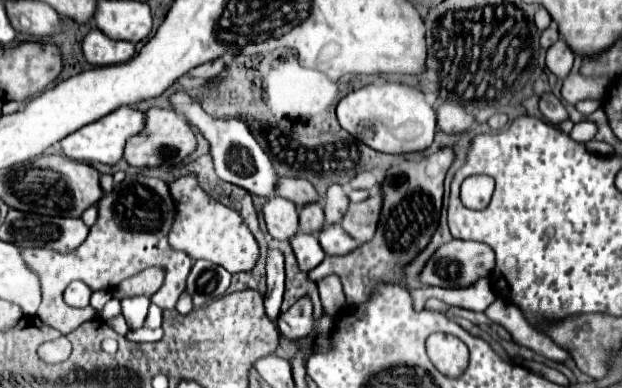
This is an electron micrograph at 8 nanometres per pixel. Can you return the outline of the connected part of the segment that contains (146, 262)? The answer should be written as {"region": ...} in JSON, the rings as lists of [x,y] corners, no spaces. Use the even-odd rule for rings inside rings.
{"region":[[[132,175],[126,177],[112,193],[104,195],[98,203],[98,221],[90,229],[88,239],[74,253],[54,253],[50,249],[20,249],[42,281],[44,308],[37,316],[46,325],[60,333],[70,333],[80,325],[68,325],[66,303],[62,299],[64,289],[72,281],[84,281],[90,289],[112,291],[124,279],[144,271],[146,267],[160,267],[164,271],[164,283],[160,287],[160,309],[174,309],[178,297],[186,291],[186,277],[192,269],[190,257],[178,253],[168,245],[168,231],[174,221],[174,201],[168,191],[168,183],[156,177]]]}

